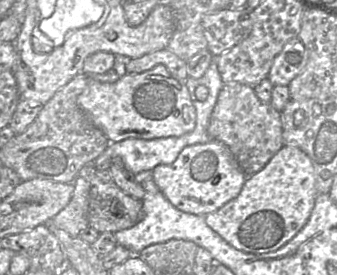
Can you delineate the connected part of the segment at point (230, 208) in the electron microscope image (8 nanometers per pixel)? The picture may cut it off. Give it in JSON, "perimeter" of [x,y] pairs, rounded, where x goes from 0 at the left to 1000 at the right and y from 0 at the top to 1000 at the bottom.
{"perimeter":[[[843,527],[774,622],[733,644],[700,720],[608,782],[608,804],[694,902],[757,927],[792,924],[837,902],[893,840],[941,709],[923,578],[893,542]]]}

